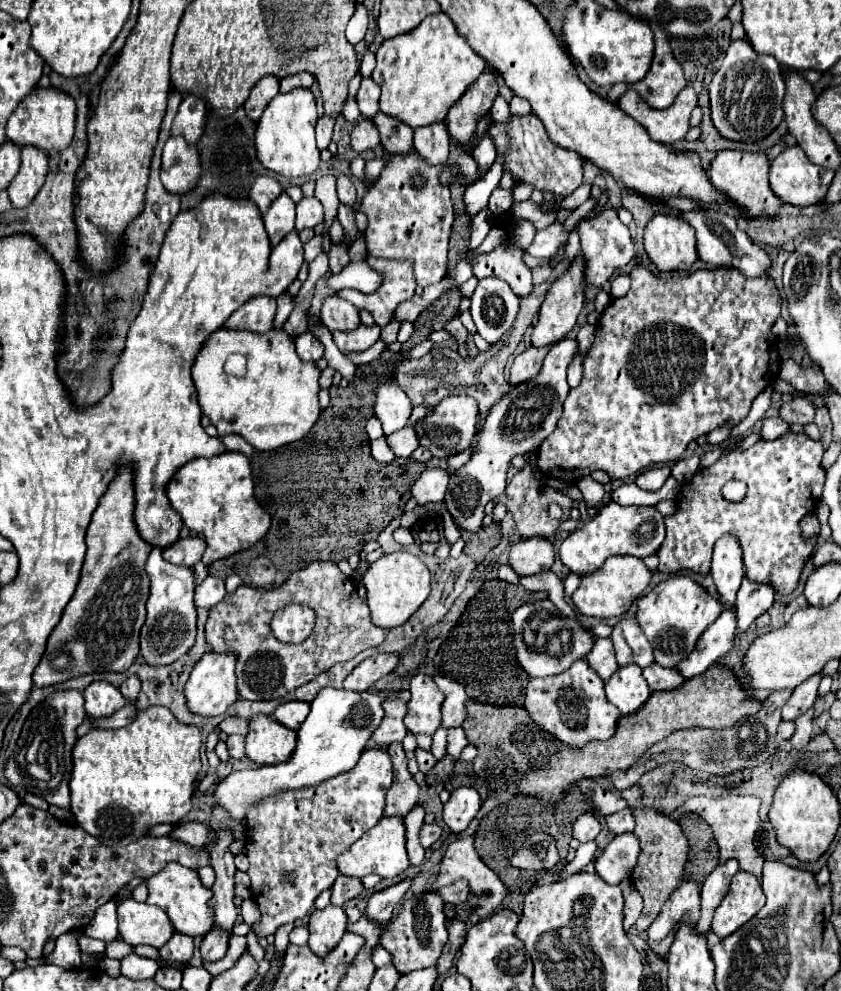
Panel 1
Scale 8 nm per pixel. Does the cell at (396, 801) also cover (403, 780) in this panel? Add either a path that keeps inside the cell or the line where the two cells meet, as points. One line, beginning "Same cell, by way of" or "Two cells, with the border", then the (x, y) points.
Same cell, by way of (409, 794)

